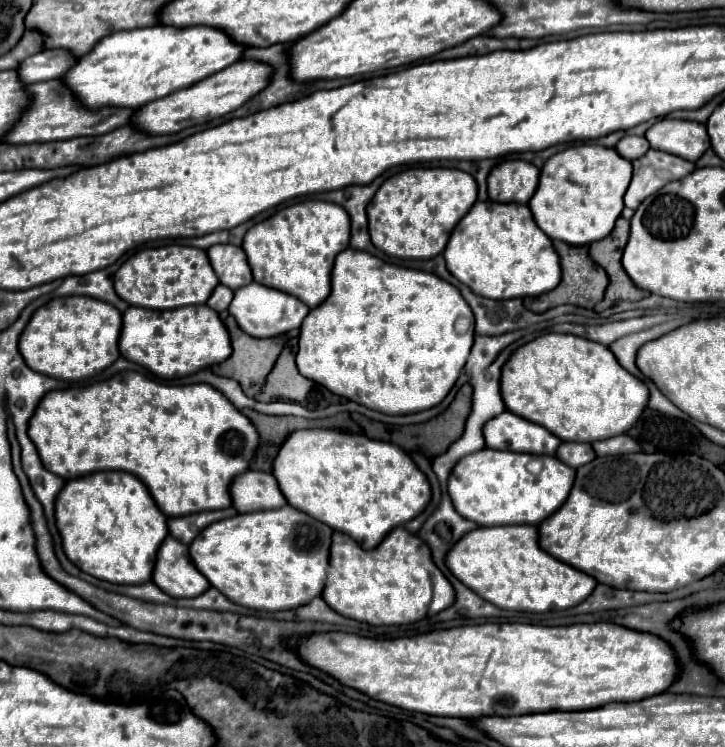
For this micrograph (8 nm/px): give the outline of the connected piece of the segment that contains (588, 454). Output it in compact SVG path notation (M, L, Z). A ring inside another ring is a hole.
M561 443L557 449L557 459L561 459L565 465L571 465L573 469L589 463L595 459L595 451L589 443Z

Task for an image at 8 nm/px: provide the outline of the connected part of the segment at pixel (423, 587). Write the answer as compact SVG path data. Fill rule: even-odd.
M405 527L393 529L377 549L365 551L345 533L333 533L331 565L321 595L337 613L369 625L407 625L455 603L455 589L435 567L431 549Z

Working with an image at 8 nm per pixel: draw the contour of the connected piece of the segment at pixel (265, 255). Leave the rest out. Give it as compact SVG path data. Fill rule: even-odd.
M307 201L279 209L269 219L253 225L243 239L243 251L257 283L291 293L313 309L331 291L333 261L349 247L349 233L351 221L343 207L325 201Z

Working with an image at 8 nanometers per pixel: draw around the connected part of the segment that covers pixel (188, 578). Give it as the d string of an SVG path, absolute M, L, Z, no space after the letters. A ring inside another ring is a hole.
M167 537L157 553L153 583L171 597L199 597L211 587L199 569L195 569L189 547L173 537Z

